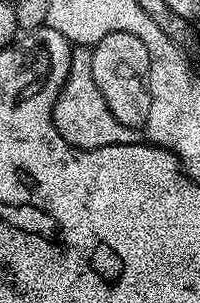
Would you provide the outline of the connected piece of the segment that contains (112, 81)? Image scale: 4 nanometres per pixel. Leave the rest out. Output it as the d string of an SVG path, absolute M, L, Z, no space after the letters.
M113 32L97 42L91 51L93 80L101 90L113 116L123 126L144 129L150 118L150 52L143 40L134 33Z

